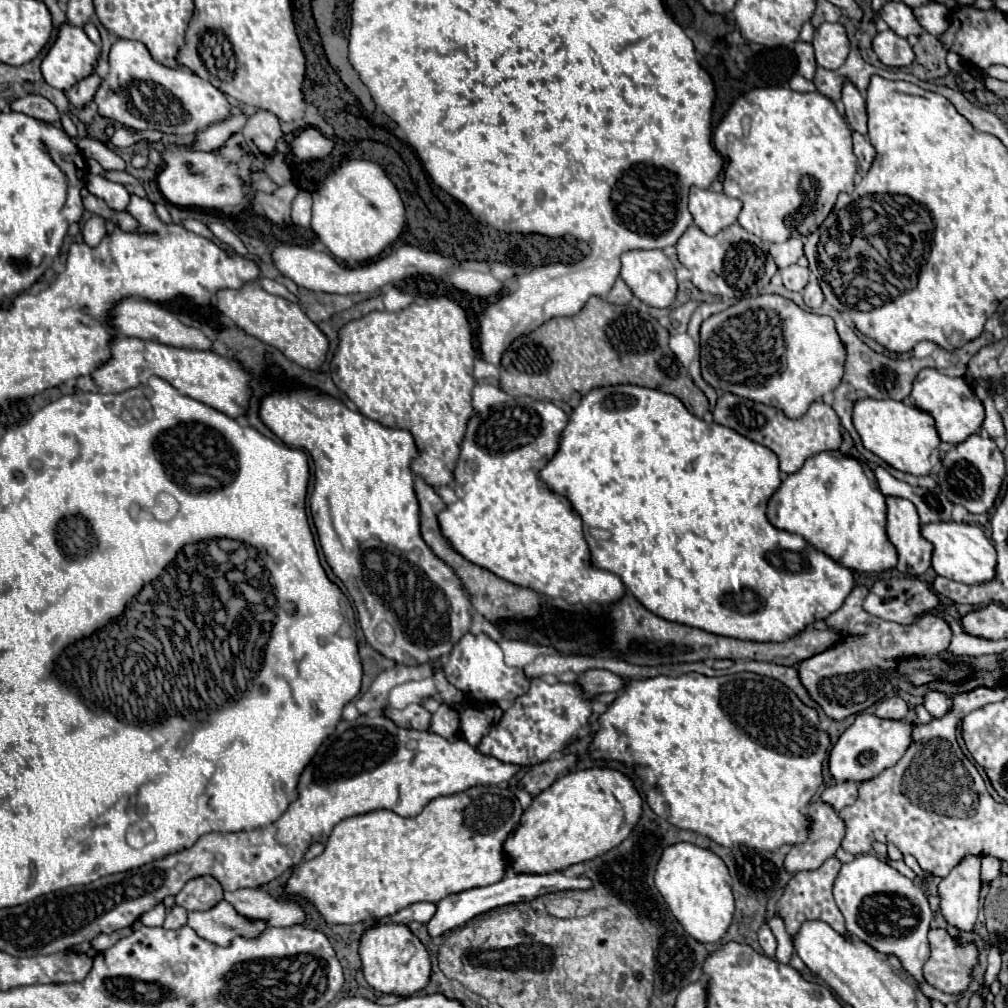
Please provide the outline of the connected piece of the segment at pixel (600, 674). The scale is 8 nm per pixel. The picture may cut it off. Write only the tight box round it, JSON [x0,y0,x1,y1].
[576,670,626,696]

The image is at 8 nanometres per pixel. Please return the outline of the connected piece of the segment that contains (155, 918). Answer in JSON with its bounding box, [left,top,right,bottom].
[140,904,166,926]

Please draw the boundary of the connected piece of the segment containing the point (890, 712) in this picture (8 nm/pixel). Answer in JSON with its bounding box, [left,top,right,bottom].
[876,696,908,720]

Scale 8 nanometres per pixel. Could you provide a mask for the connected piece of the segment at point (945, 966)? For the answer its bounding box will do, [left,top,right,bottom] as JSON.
[924,930,976,994]

